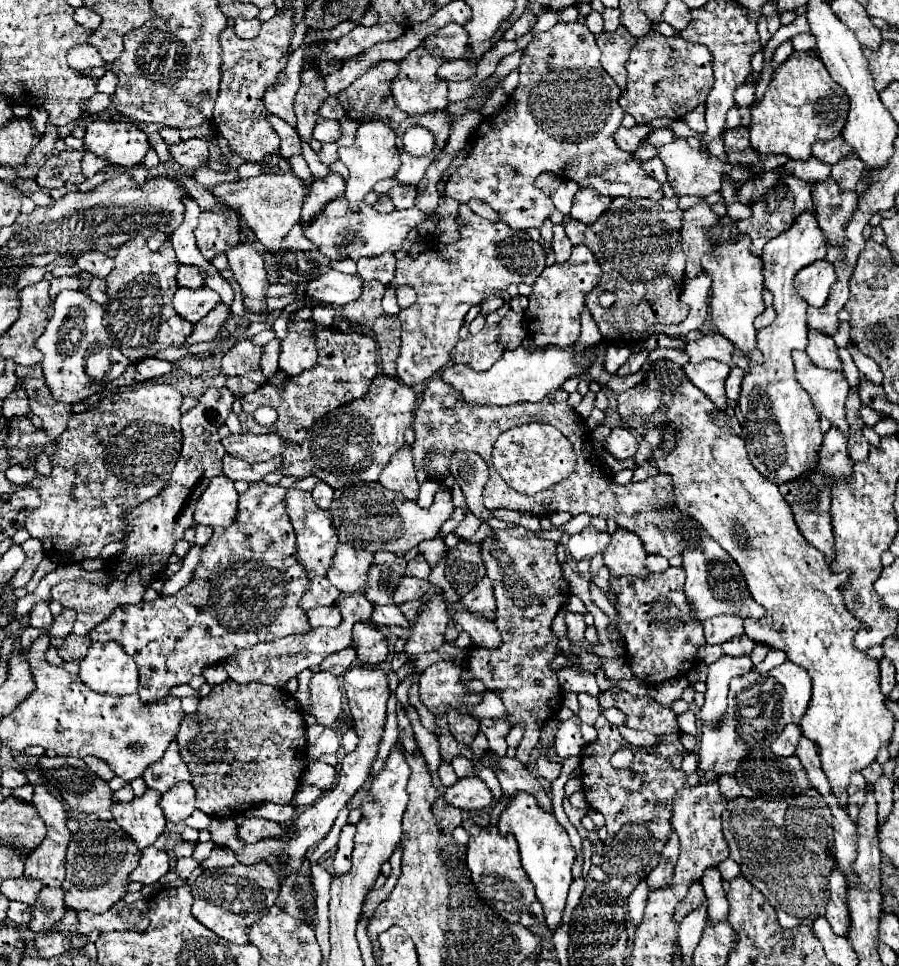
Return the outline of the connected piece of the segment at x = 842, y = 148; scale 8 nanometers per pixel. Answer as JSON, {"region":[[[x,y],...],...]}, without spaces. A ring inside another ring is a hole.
{"region":[[[837,136],[833,140],[817,140],[813,144],[813,156],[827,162],[827,164],[835,164],[837,160],[855,154],[855,150],[845,142],[843,136]]]}

